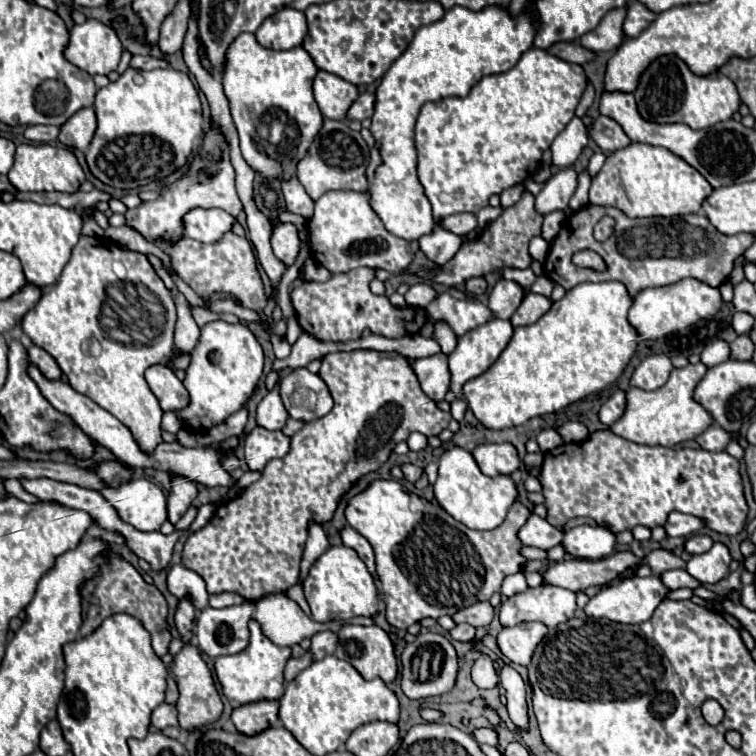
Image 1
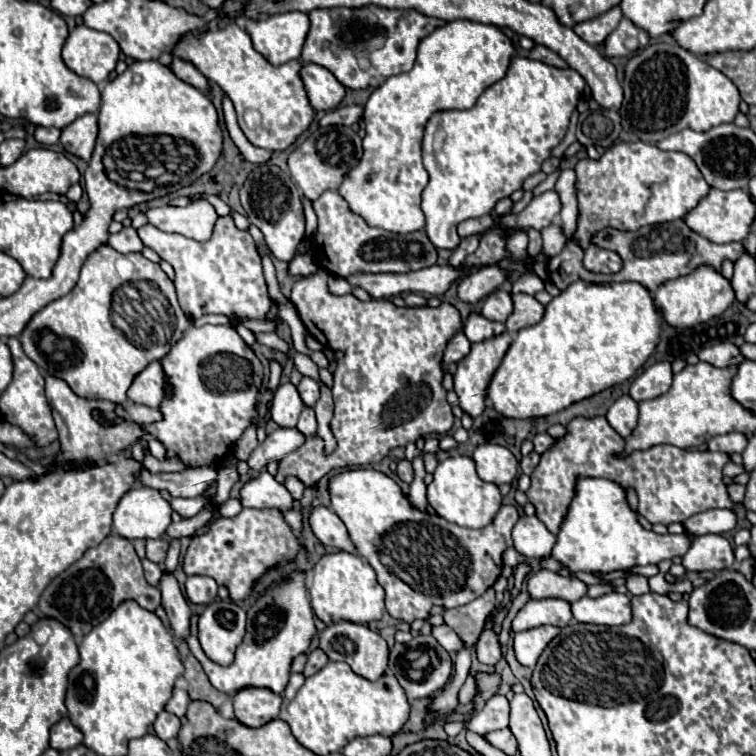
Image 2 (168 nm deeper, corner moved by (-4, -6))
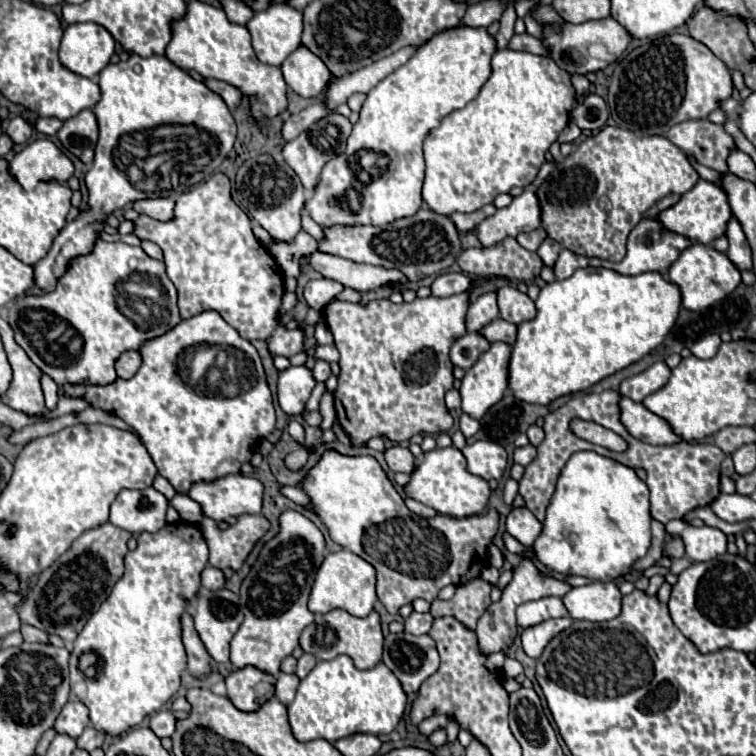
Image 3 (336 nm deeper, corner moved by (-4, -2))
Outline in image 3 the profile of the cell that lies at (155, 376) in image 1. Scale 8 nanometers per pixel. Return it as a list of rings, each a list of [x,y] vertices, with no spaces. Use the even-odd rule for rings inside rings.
[[[126,351],[116,361],[116,373],[120,379],[132,379],[138,373],[138,367],[142,365],[142,357],[138,351]]]

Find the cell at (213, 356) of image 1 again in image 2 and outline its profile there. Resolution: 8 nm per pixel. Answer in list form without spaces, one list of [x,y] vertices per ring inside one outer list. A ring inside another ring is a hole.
[[[202,325],[202,327],[190,327],[182,339],[172,345],[166,357],[160,361],[166,383],[170,385],[170,393],[164,395],[162,403],[158,405],[158,411],[162,413],[162,421],[142,425],[144,431],[154,435],[164,447],[166,447],[166,459],[180,459],[186,467],[216,467],[218,459],[224,459],[232,453],[234,443],[242,437],[242,433],[258,423],[258,411],[256,411],[256,401],[258,401],[258,391],[262,387],[262,377],[258,377],[254,371],[260,367],[260,361],[256,359],[254,351],[242,341],[242,337],[232,329],[230,325]],[[218,355],[218,365],[216,373],[212,379],[212,371],[206,373],[206,381],[200,379],[200,365],[208,357]]]

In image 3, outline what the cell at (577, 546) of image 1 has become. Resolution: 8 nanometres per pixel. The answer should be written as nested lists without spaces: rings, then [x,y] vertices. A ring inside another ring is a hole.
[[[580,451],[568,459],[566,467],[558,477],[554,497],[546,511],[544,529],[534,541],[534,551],[538,561],[552,571],[582,575],[596,581],[614,581],[618,575],[626,573],[636,559],[646,555],[652,541],[650,519],[648,487],[630,467],[624,467],[592,451]]]

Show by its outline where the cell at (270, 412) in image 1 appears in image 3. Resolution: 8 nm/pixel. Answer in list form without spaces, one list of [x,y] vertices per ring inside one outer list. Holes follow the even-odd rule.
[[[288,367],[278,377],[278,403],[286,415],[300,415],[316,381],[306,367]]]

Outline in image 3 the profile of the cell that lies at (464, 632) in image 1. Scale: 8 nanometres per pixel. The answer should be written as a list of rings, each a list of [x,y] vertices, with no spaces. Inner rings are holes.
[[[412,613],[406,621],[404,621],[404,627],[408,633],[412,635],[424,635],[424,633],[430,633],[430,627],[434,623],[434,617],[430,613]]]

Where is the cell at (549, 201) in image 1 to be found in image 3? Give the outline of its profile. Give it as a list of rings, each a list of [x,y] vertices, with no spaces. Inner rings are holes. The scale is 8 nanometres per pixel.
[[[524,191],[520,197],[514,197],[514,201],[504,207],[504,209],[498,209],[492,217],[486,217],[480,225],[478,225],[478,239],[484,247],[492,247],[496,245],[498,241],[502,241],[504,237],[516,237],[518,233],[524,233],[524,231],[534,231],[538,229],[542,223],[542,207],[538,203],[538,195],[534,195],[534,191]]]

